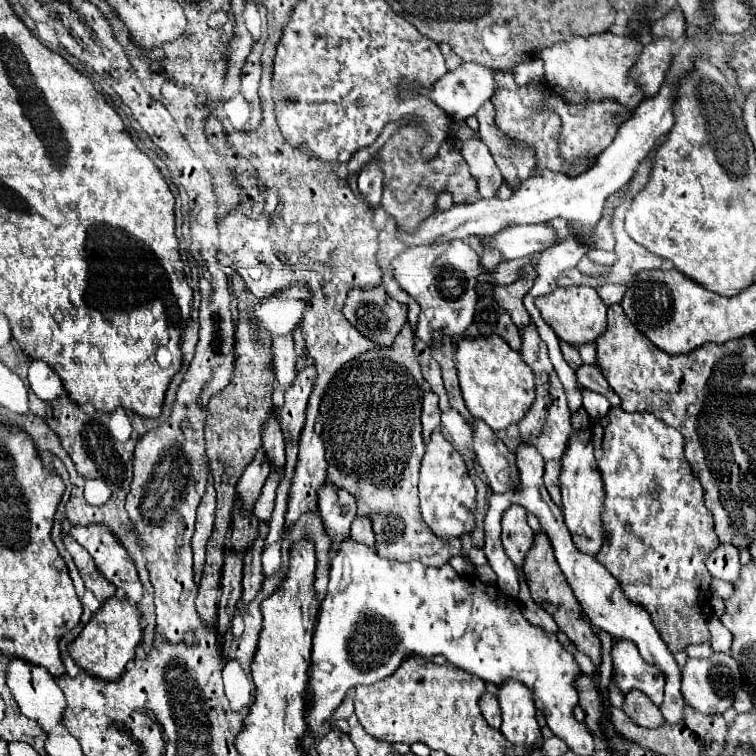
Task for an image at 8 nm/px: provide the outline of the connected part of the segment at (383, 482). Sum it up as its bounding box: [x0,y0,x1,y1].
[321,329,461,567]

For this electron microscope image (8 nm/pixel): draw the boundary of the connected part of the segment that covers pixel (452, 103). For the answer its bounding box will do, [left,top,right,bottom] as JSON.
[427,63,493,119]

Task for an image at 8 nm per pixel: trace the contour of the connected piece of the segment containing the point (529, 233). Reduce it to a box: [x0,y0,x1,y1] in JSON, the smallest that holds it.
[489,223,559,261]

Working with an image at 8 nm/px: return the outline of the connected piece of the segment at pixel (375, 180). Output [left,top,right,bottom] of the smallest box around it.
[359,161,383,209]

